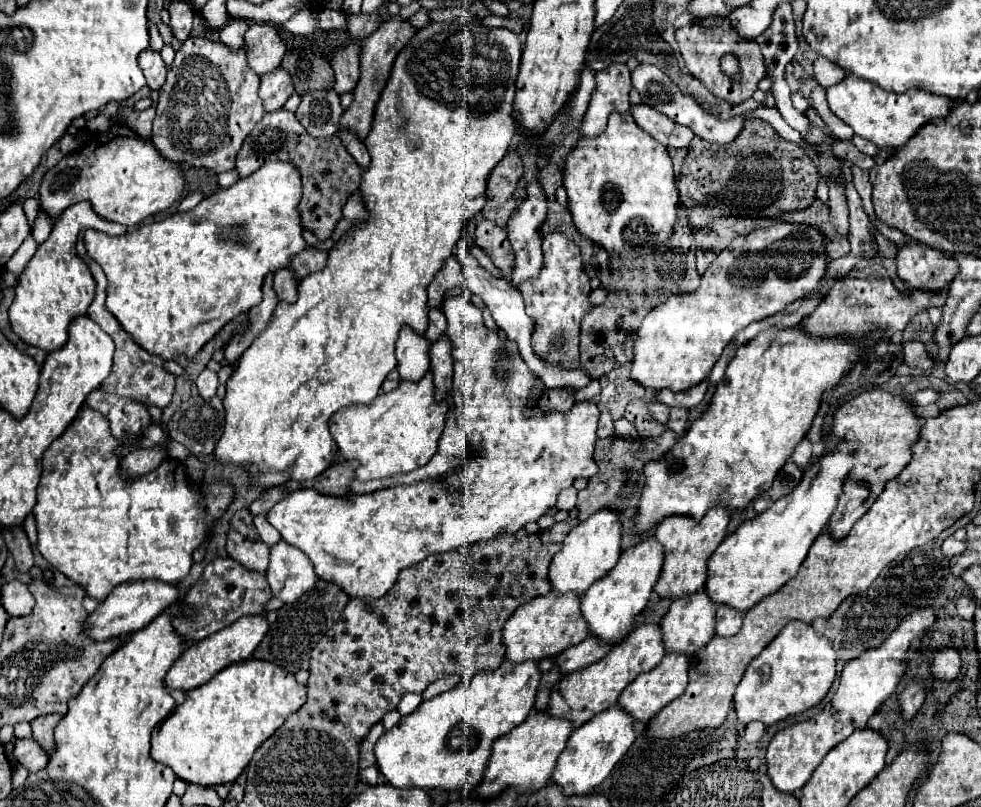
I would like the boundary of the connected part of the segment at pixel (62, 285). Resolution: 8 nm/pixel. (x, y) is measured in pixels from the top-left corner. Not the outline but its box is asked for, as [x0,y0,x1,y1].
[10,202,128,352]

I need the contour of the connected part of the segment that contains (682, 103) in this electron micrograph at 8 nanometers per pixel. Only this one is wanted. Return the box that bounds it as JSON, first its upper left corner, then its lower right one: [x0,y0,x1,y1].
[632,64,744,144]

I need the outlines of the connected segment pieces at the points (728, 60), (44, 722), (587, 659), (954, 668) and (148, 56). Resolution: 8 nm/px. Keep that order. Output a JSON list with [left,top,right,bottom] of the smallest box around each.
[[720,54,740,82],[30,714,62,752],[556,636,612,674],[932,648,960,680],[138,48,166,90]]

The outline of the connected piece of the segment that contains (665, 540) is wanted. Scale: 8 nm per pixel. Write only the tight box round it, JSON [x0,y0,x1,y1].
[654,504,730,598]

